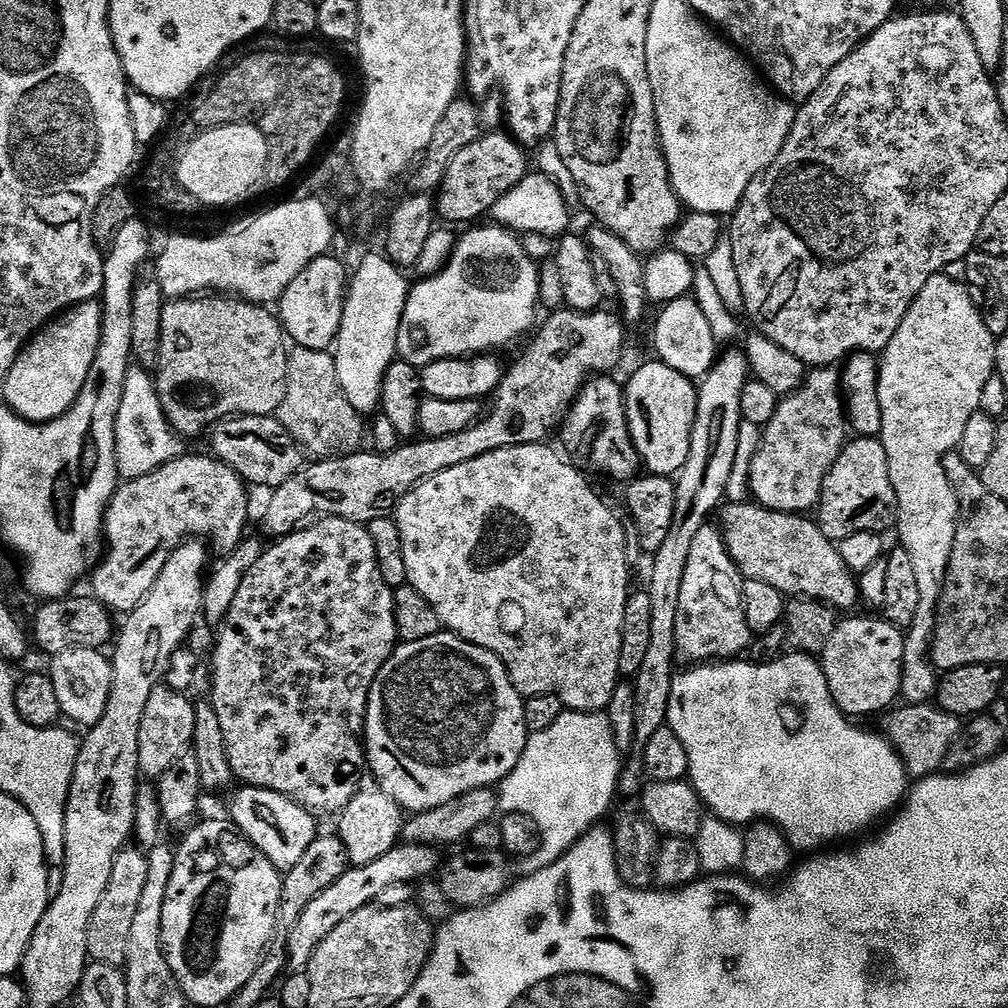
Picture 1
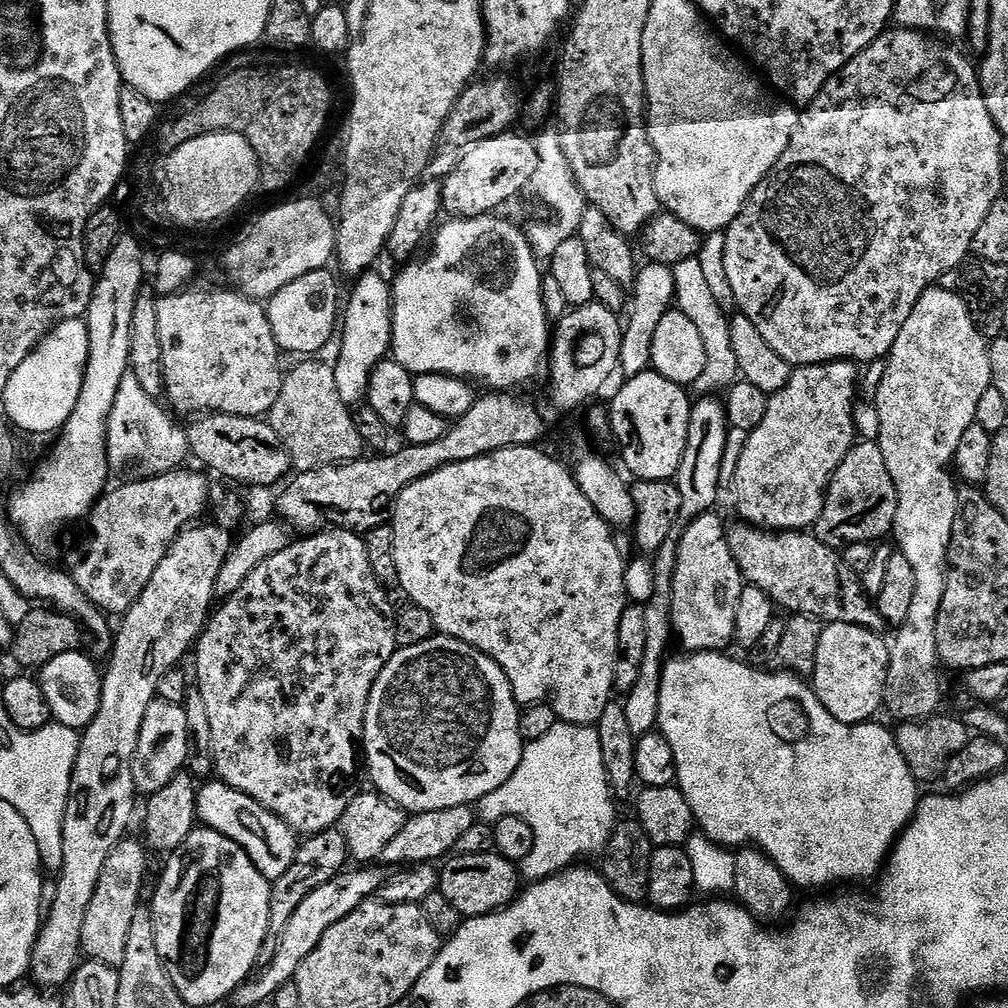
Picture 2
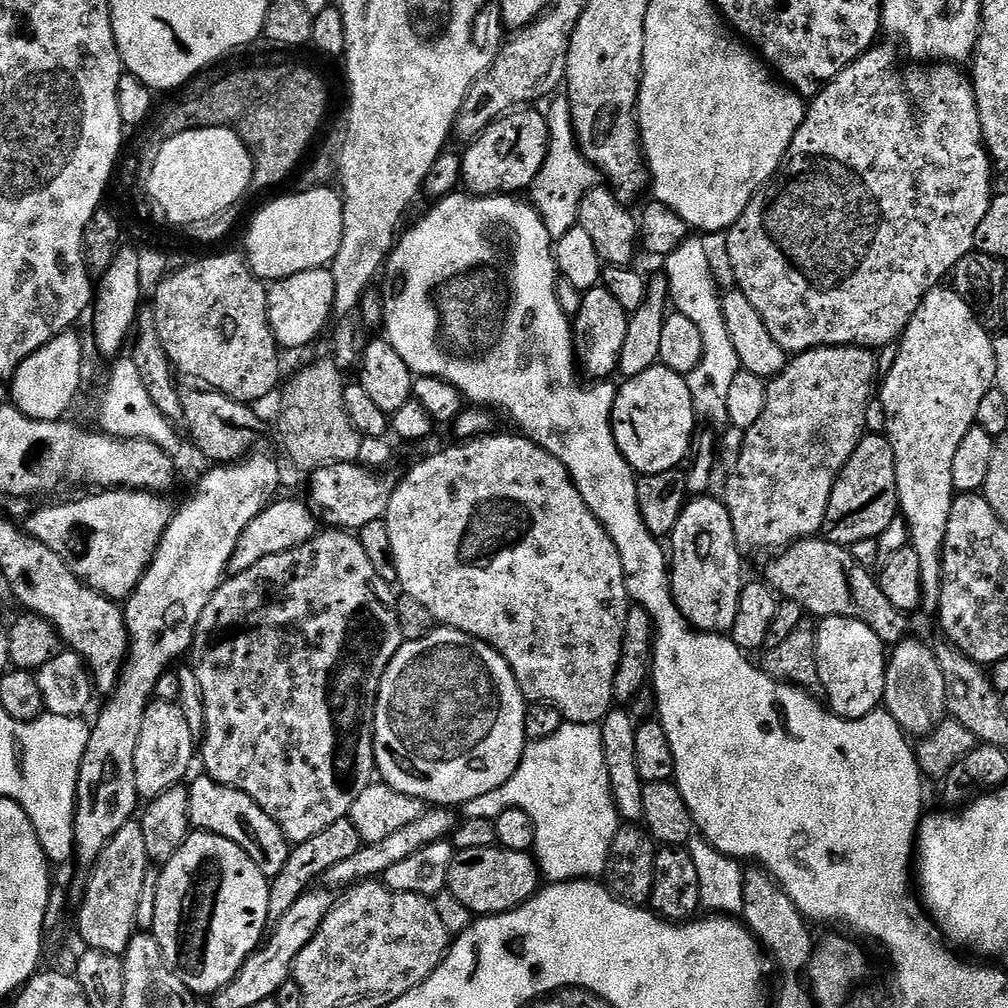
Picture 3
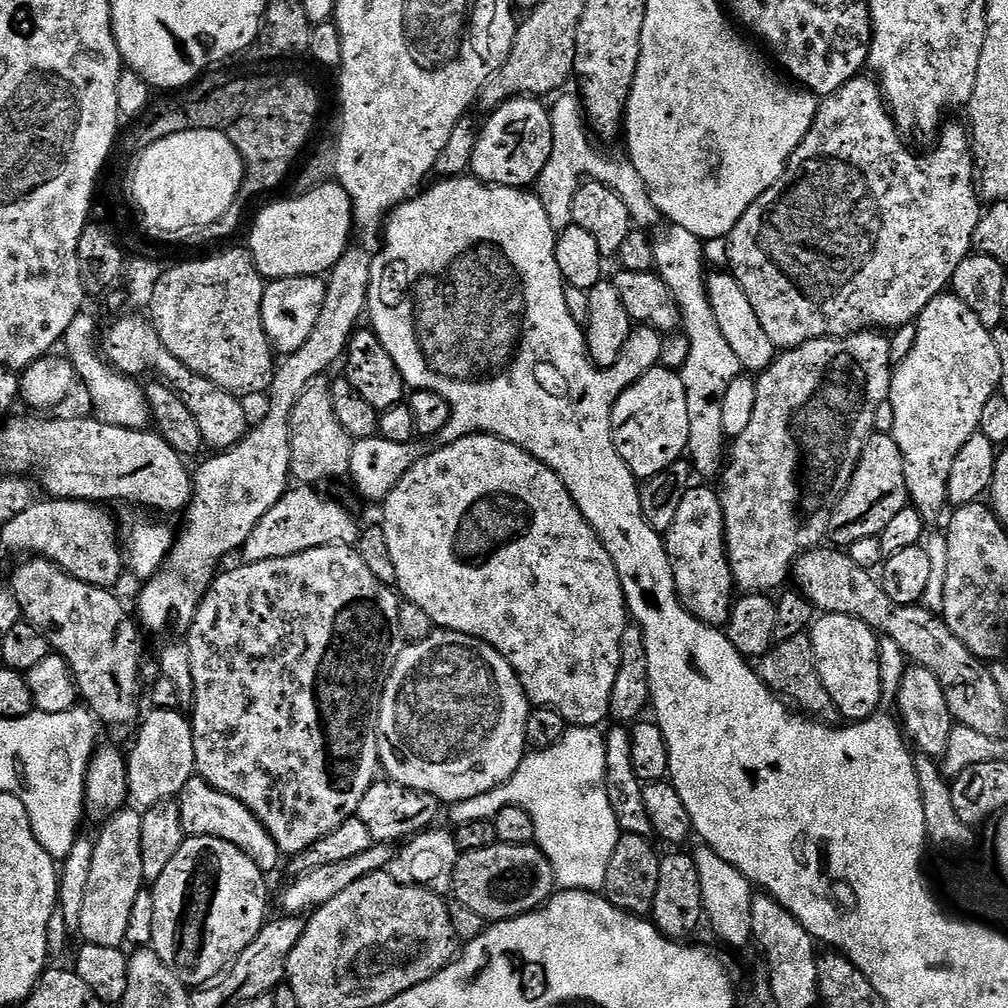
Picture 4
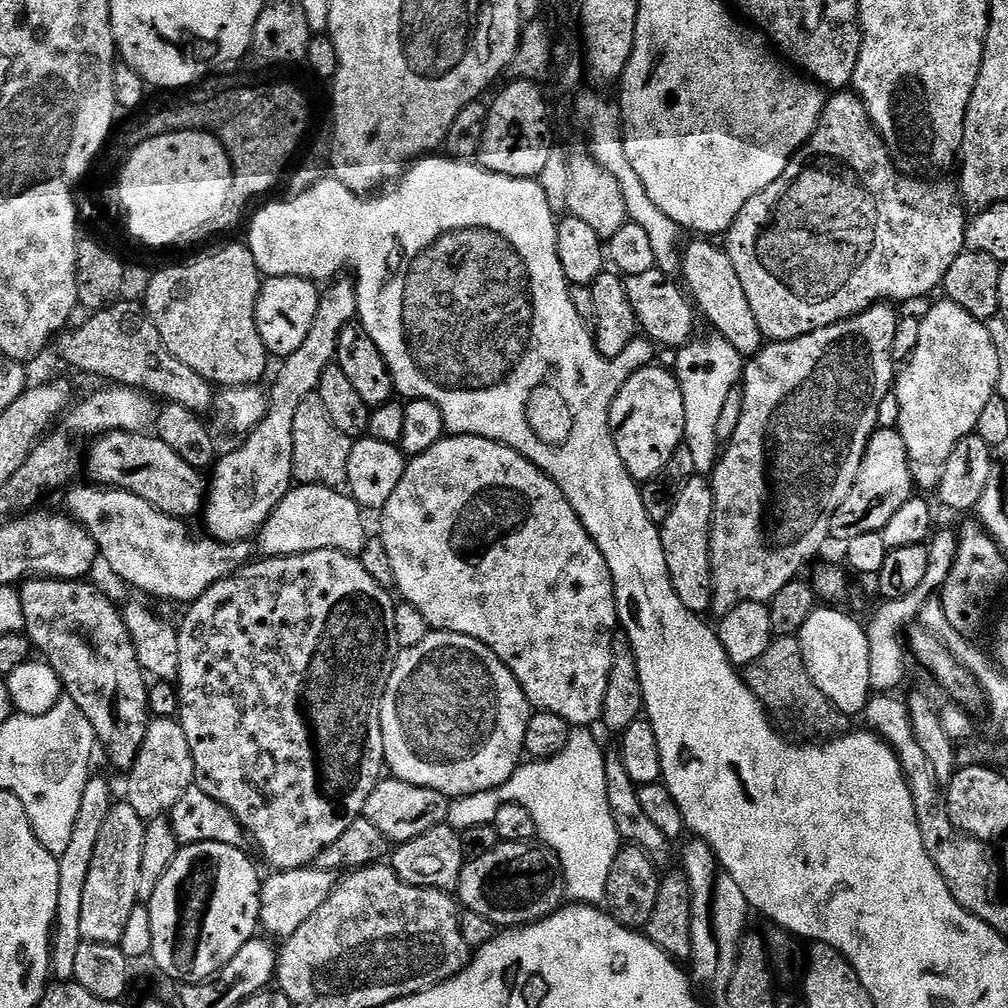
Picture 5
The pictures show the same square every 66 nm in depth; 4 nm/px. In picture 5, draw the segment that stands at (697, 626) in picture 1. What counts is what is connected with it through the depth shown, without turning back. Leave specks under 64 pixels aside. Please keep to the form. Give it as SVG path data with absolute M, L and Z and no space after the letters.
M695 475L678 494L670 518L659 525L662 550L666 554L666 570L670 570L670 582L686 606L697 614L707 613L712 607L712 559L710 558L710 530L714 498L709 481Z

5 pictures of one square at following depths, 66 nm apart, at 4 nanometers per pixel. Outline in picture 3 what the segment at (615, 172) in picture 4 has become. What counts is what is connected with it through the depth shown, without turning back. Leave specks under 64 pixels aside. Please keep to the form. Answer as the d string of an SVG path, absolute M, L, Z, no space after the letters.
M557 95L552 102L553 104L546 108L548 153L542 170L538 170L532 183L530 203L542 218L546 230L551 236L558 238L562 234L566 234L566 230L577 227L580 197L585 196L591 188L597 187L601 183L602 177L595 164L580 155L580 148L576 144L576 135L572 129L572 115L567 95Z

